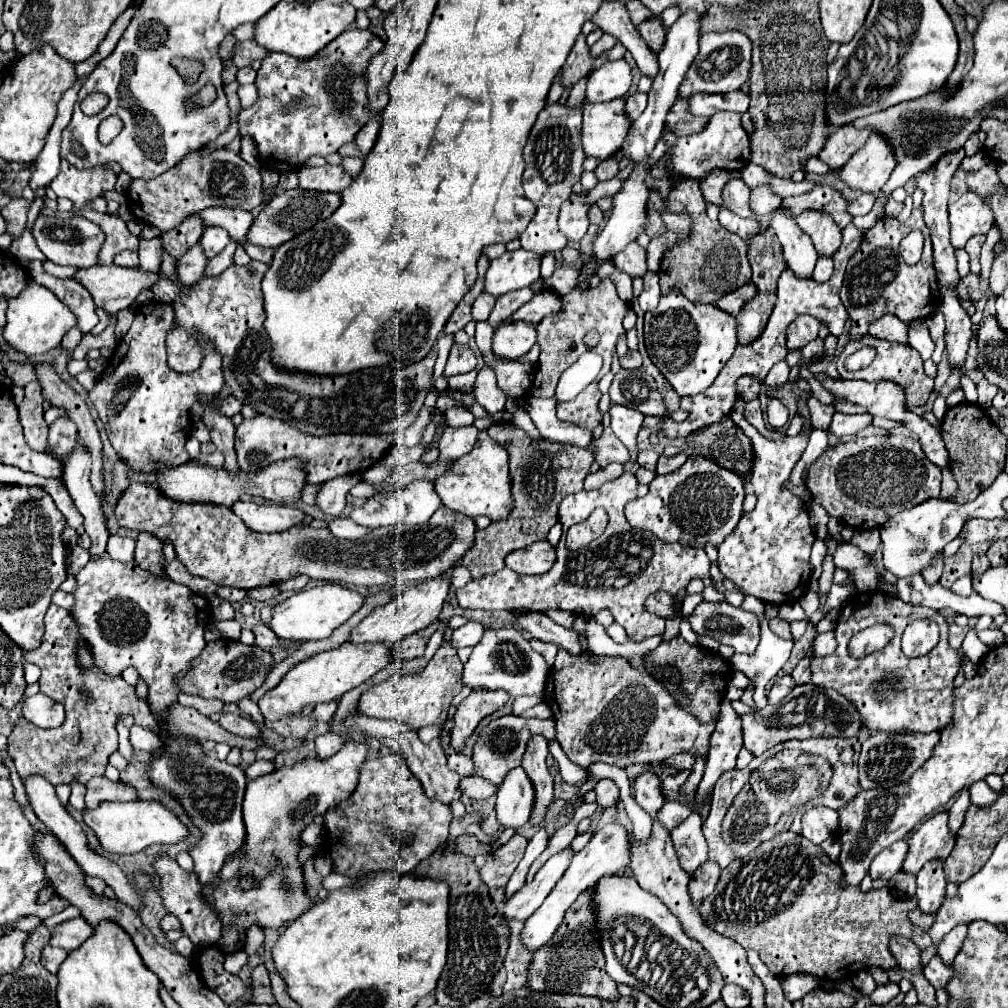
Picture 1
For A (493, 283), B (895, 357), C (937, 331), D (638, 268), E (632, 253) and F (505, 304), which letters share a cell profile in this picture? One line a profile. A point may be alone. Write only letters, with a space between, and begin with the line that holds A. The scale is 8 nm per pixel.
A
B
C
D E
F

